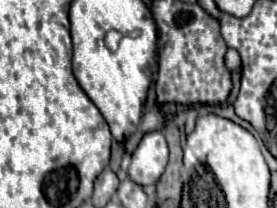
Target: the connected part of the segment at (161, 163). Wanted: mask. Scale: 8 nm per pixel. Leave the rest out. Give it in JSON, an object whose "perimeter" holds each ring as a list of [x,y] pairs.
{"perimeter":[[[152,131],[146,133],[132,153],[130,163],[130,179],[138,185],[152,185],[158,181],[158,177],[164,173],[168,163],[168,143],[164,133]]]}

